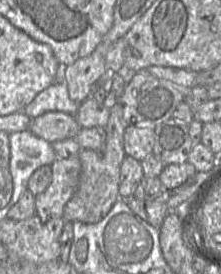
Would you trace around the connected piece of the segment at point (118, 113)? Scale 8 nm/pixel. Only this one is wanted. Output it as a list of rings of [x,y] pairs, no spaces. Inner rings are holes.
[[[118,103],[110,109],[108,123],[104,127],[106,141],[99,151],[85,149],[80,151],[81,174],[78,189],[66,204],[63,212],[65,222],[94,224],[103,220],[111,211],[119,197],[120,168],[126,157],[123,135],[127,124],[123,117],[122,106]]]

